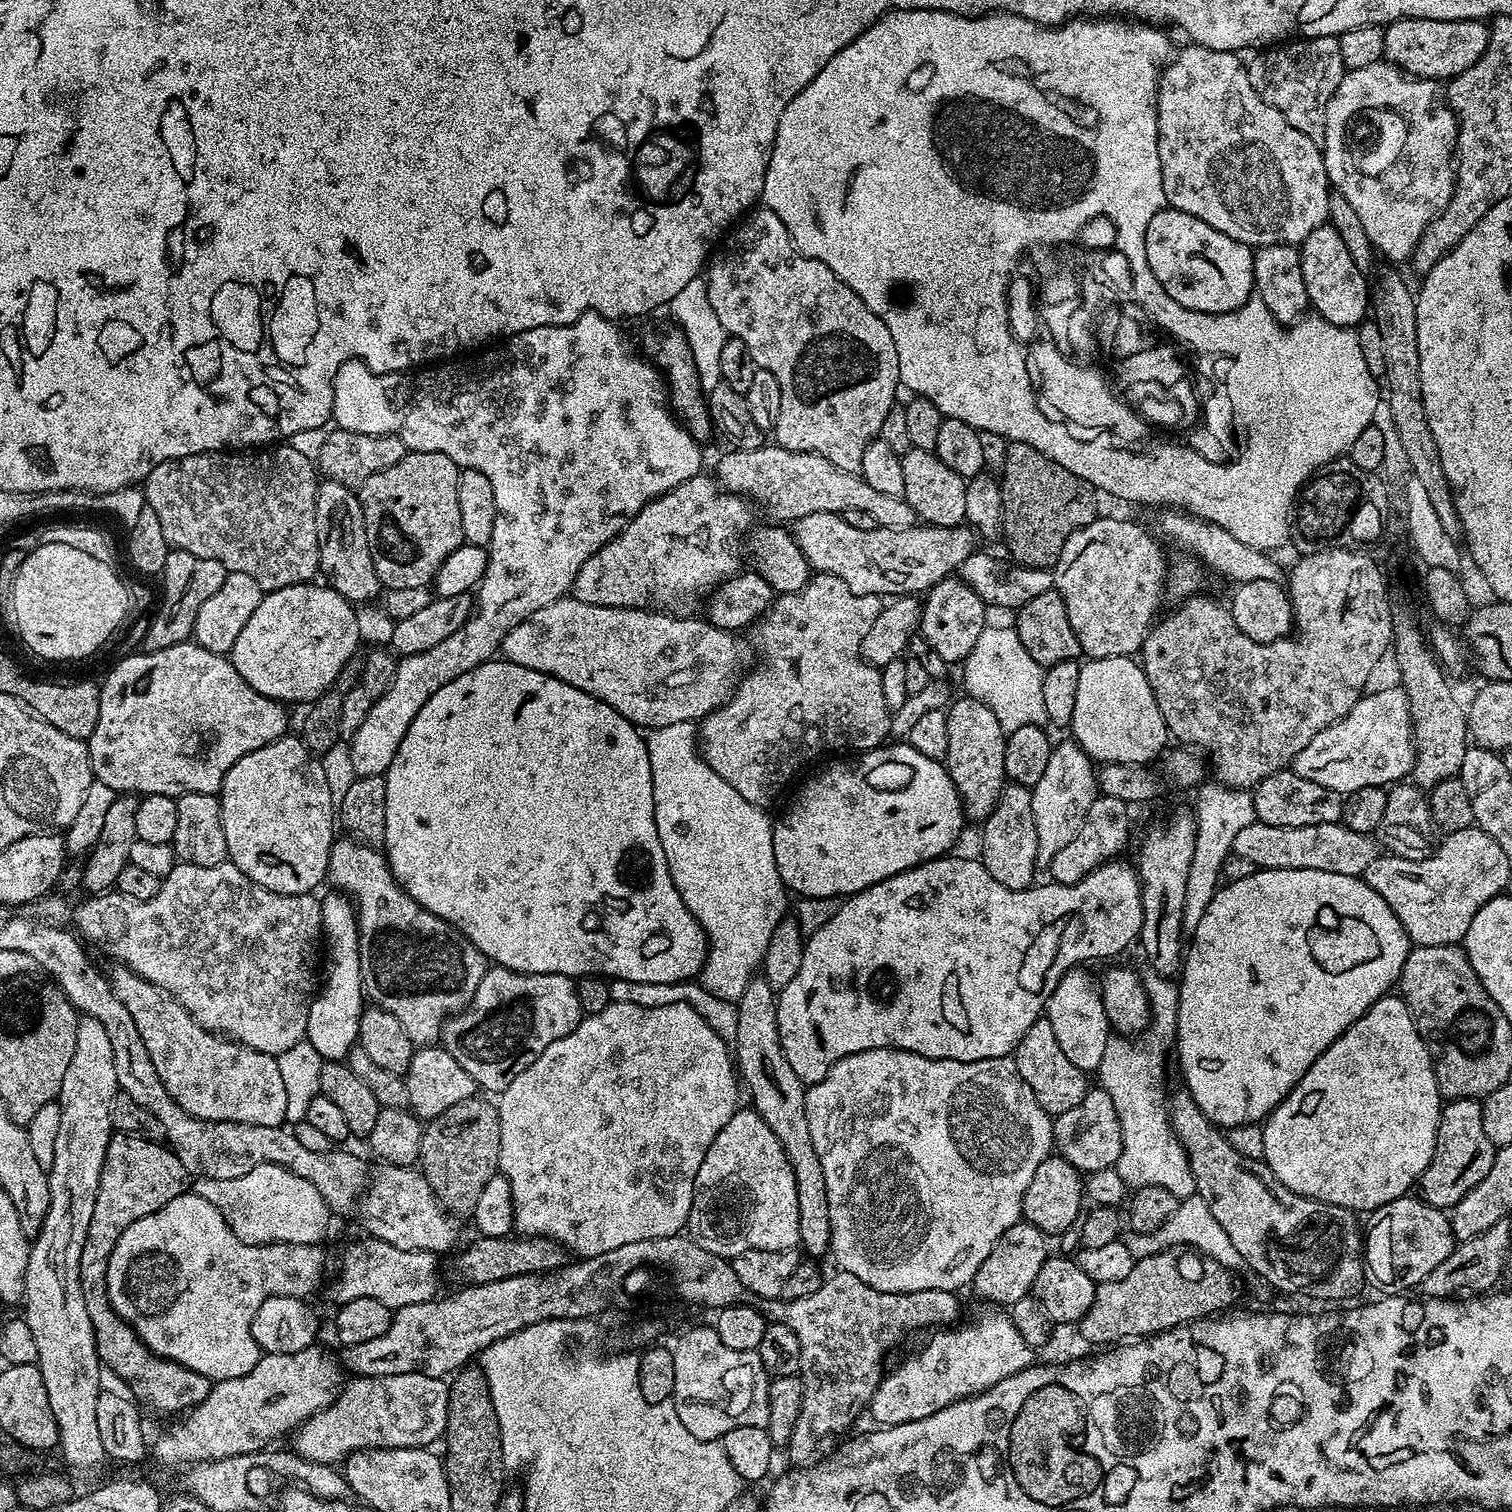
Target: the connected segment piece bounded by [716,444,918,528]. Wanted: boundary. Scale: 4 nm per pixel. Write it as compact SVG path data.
M777 444L744 451L734 448L731 451L718 462L716 478L720 486L736 495L760 500L775 521L794 522L806 514L843 513L854 509L873 515L879 527L908 528L917 523L916 512L903 497L879 493L862 476L834 466L816 452L790 451Z

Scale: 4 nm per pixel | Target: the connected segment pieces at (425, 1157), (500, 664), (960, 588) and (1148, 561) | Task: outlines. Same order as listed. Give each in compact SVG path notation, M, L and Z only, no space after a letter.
M480 1099L458 1102L458 1106L450 1106L450 1110L424 1124L419 1171L423 1172L441 1208L456 1218L471 1217L486 1182L497 1176L500 1166L500 1114L493 1101L491 1104Z
M493 658L474 666L474 670L466 670L466 674L458 674L446 686L442 686L418 710L418 714L410 722L410 730L406 730L406 738L398 746L398 754L394 754L394 762L390 762L387 773L384 776L386 782L386 834L384 835L383 851L388 858L388 865L397 882L430 914L442 918L450 926L454 926L465 938L477 948L493 965L509 968L515 972L549 972L550 974L562 974L579 978L581 976L602 976L612 980L625 980L626 982L642 983L678 983L691 981L699 977L704 959L707 956L708 937L705 936L700 923L686 910L686 902L678 894L674 886L674 878L670 878L670 870L666 862L666 854L662 850L662 842L658 838L658 826L654 822L654 786L650 774L650 754L648 753L648 741L642 735L641 729L631 724L618 710L614 710L606 702L578 690L578 686L570 686L562 682L557 676L542 674L538 670L530 670L526 666L518 666L514 662L503 658Z
M961 579L943 580L926 593L918 625L919 635L923 636L926 642L930 642L930 646L934 646L934 651L942 659L962 662L968 657L970 650L974 650L974 642L978 642L978 634L982 634L986 626L984 611L986 611L984 600Z
M1108 516L1105 520L1104 517L1098 518L1086 526L1075 528L1070 538L1066 538L1066 546L1062 546L1062 554L1054 565L1054 588L1066 602L1070 626L1074 626L1081 653L1087 659L1135 657L1144 645L1144 637L1157 615L1155 612L1160 602L1160 591L1163 593L1166 588L1164 554L1158 548L1157 537L1149 532L1132 520L1115 520L1114 517Z

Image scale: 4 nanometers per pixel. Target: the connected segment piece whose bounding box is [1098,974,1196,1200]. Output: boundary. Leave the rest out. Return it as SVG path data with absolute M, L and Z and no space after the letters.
M1148 974L1143 977L1144 989L1148 995L1148 1011L1150 1023L1135 1038L1109 1039L1106 1050L1102 1053L1102 1062L1098 1069L1099 1087L1110 1094L1114 1102L1114 1110L1118 1110L1118 1122L1122 1126L1122 1152L1115 1168L1127 1187L1138 1189L1142 1185L1162 1186L1174 1194L1177 1200L1195 1195L1196 1183L1189 1168L1188 1155L1185 1154L1180 1140L1175 1136L1170 1117L1170 1104L1164 1100L1164 1055L1170 1052L1176 1039L1176 1023L1178 1022L1179 987L1172 984L1167 975Z

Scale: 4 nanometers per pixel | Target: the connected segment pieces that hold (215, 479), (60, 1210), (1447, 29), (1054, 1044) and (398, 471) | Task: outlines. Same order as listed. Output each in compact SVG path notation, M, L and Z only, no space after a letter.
M280 442L275 446L264 446L259 450L221 450L219 452L203 452L190 454L182 458L174 458L154 466L150 474L142 482L142 491L147 507L158 514L162 522L162 534L166 534L166 542L173 549L181 548L198 558L210 558L222 562L229 572L250 574L254 582L263 592L270 593L279 588L307 584L313 579L312 575L320 572L320 551L318 550L318 522L316 521L316 489L318 487L318 468L311 459L294 450L288 442Z
M84 1016L76 1025L74 1058L70 1058L66 1078L62 1078L62 1090L58 1097L62 1122L58 1126L58 1139L54 1142L54 1162L46 1170L50 1186L50 1210L46 1210L46 1218L42 1222L40 1232L31 1241L28 1250L22 1301L22 1318L30 1326L30 1334L34 1334L34 1343L38 1346L36 1364L42 1374L42 1382L46 1382L46 1394L50 1398L50 1408L54 1410L54 1418L60 1431L58 1452L64 1455L64 1460L70 1467L77 1468L80 1472L88 1472L106 1460L102 1438L98 1434L97 1417L98 1398L102 1391L102 1365L96 1352L96 1331L92 1329L90 1314L86 1310L82 1294L80 1263L82 1246L86 1246L90 1230L90 1218L94 1218L98 1182L102 1178L106 1150L114 1135L112 1103L117 1091L114 1050L110 1047L110 1037L102 1027L102 1022Z
M1408 18L1396 20L1384 28L1384 60L1395 64L1409 76L1447 82L1470 70L1488 45L1489 25L1479 20L1431 20Z
M1047 1018L1036 1020L1034 1026L1030 1026L1026 1034L1022 1034L1014 1059L1026 1086L1034 1090L1034 1098L1038 1098L1042 1110L1046 1110L1053 1118L1078 1106L1078 1102L1082 1102L1082 1098L1088 1093L1089 1077L1078 1070L1078 1066L1074 1066L1074 1062L1070 1062L1066 1054L1062 1054L1062 1046L1058 1046L1058 1038L1054 1038L1054 1026L1050 1026Z
M412 450L397 464L390 466L390 470L370 474L370 478L366 478L366 482L360 485L358 495L364 515L368 549L376 577L385 589L422 588L431 585L445 558L465 543L462 516L458 514L460 470L460 465L454 463L445 452Z

